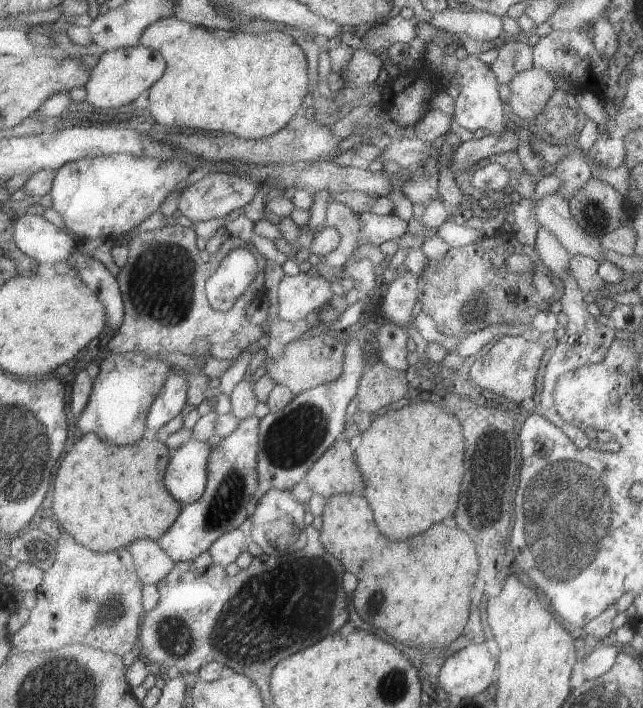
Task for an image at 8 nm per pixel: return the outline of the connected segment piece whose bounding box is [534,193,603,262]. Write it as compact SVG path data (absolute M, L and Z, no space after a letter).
M559 193L537 199L535 219L539 227L549 229L570 255L585 255L603 262L599 239L587 234L571 216L568 200Z

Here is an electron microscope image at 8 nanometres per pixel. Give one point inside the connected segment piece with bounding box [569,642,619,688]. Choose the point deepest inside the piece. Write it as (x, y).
(596, 662)

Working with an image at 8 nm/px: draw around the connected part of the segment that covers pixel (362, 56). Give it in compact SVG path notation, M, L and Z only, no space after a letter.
M365 48L353 50L352 65L349 66L351 78L350 86L353 88L375 82L383 71L383 57L369 52Z

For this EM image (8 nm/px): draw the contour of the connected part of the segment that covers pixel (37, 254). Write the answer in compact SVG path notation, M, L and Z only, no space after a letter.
M21 215L15 219L18 247L39 263L55 264L67 261L80 241L41 216Z

